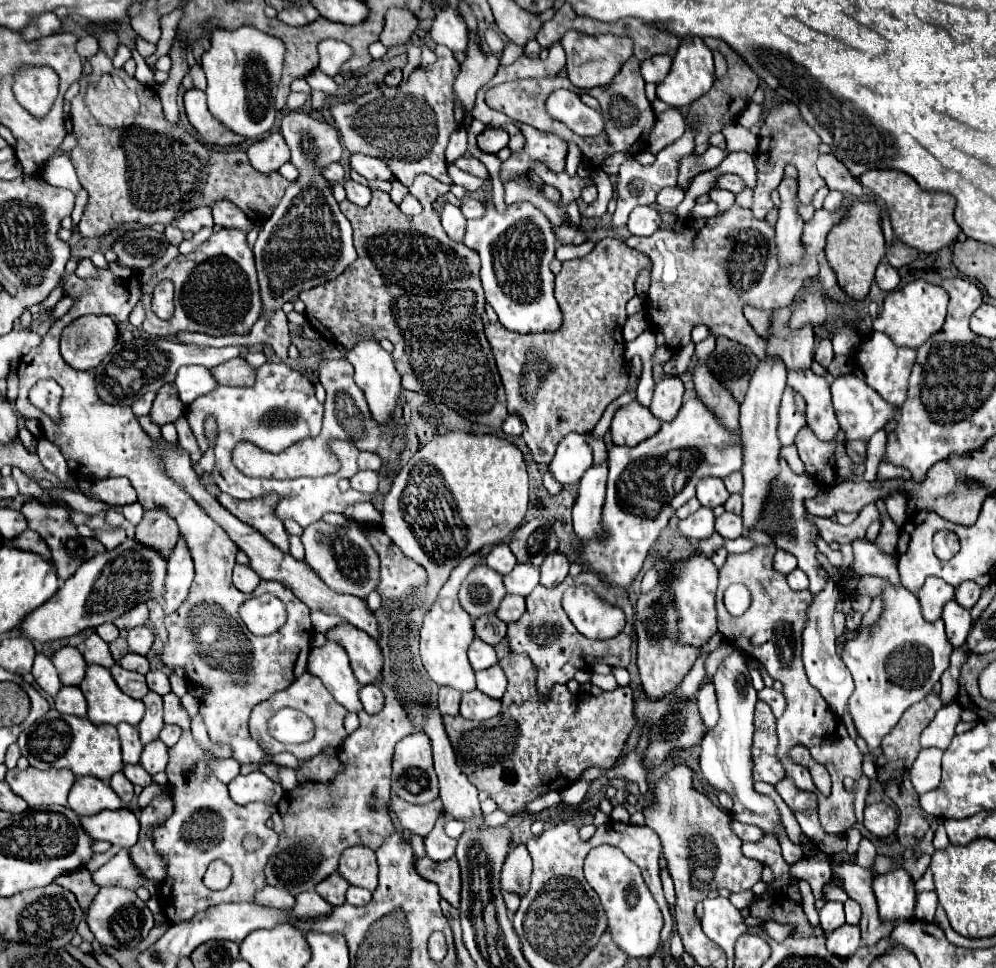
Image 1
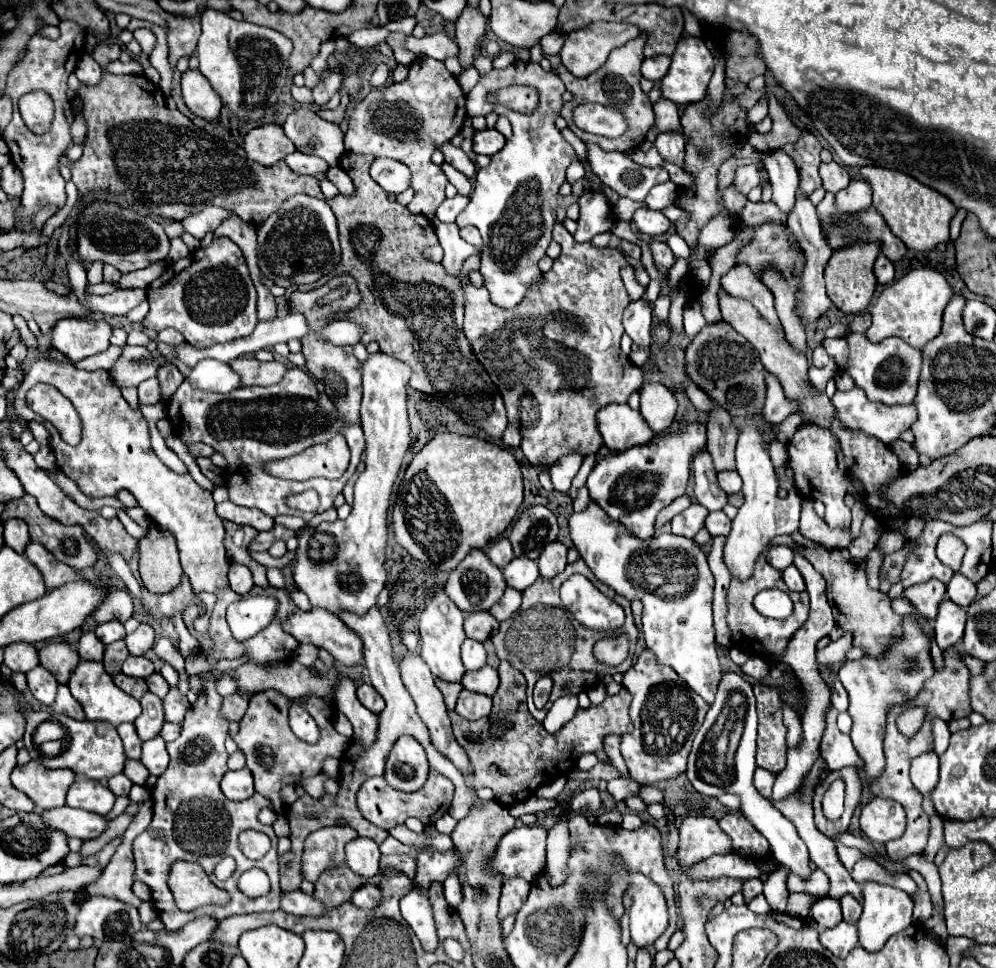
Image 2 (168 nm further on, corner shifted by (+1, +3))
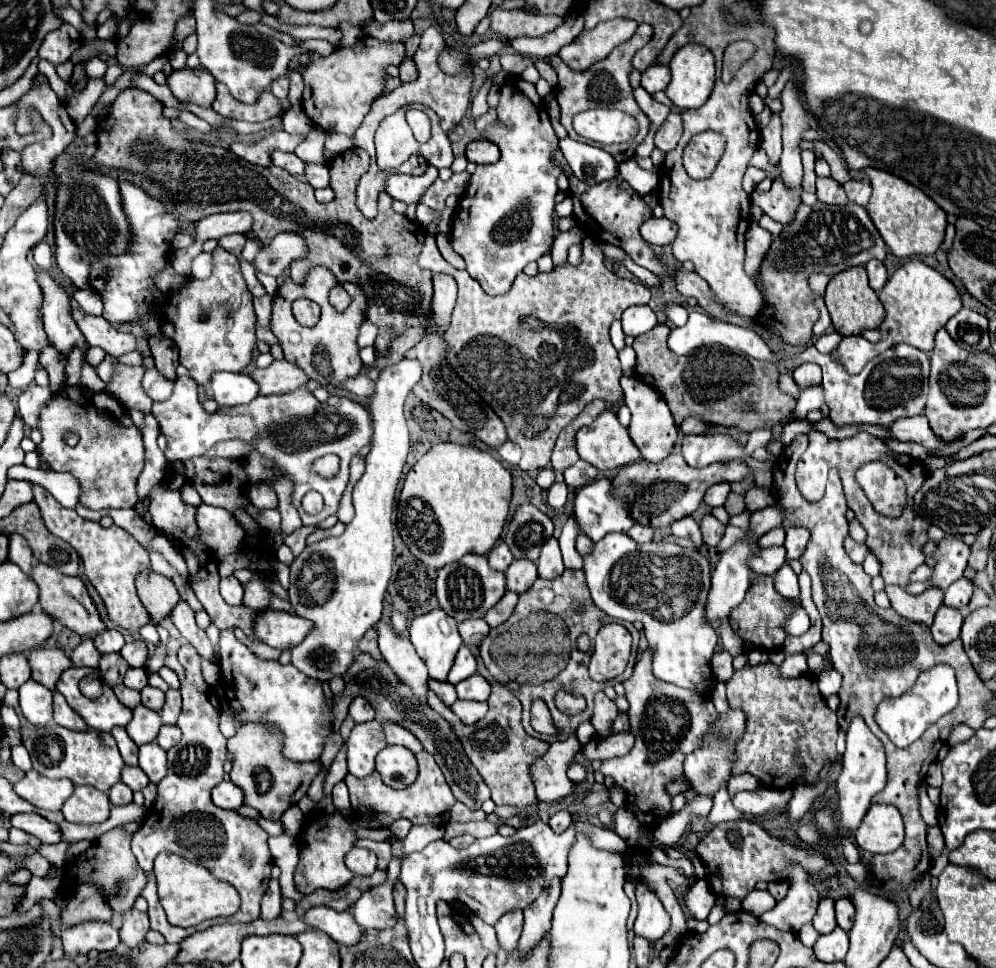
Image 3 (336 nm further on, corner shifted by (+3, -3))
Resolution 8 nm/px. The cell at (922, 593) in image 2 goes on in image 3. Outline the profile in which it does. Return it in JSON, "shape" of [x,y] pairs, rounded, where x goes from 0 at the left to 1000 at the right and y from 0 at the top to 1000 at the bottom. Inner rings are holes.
{"shape":[[[892,604],[890,615],[892,615],[896,629],[900,633],[904,633],[906,637],[910,637],[914,642],[928,644],[932,648],[936,646],[936,639],[938,639],[940,631],[942,631],[942,627],[946,625],[946,619],[948,619],[946,608],[940,608],[940,606],[934,606],[924,615],[914,615],[906,606]]]}

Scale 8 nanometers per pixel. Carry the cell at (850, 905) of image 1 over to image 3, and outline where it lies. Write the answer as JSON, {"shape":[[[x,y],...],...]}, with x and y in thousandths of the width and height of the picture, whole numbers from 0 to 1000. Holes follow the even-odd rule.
{"shape":[[[845,927],[845,929],[839,929],[839,951],[841,951],[841,958],[845,958],[847,962],[853,962],[853,958],[857,956],[857,935],[851,927]]]}

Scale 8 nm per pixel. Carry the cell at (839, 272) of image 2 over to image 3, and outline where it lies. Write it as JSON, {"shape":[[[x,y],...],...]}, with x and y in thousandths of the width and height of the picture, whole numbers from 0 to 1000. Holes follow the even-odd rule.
{"shape":[[[865,274],[853,276],[843,284],[837,284],[829,296],[829,317],[835,327],[835,334],[843,346],[863,346],[865,340],[878,340],[888,330],[888,317],[882,305],[871,296],[871,284]]]}

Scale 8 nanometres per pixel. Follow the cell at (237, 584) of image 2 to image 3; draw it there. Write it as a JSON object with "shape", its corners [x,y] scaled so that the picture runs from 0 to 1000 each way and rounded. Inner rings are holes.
{"shape":[[[227,596],[221,600],[221,615],[231,625],[243,625],[243,602],[237,596]]]}

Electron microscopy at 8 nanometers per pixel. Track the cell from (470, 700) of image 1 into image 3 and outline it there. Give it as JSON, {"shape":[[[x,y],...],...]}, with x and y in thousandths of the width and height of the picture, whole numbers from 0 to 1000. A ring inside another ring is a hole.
{"shape":[[[458,724],[454,730],[452,730],[460,743],[468,749],[476,749],[478,745],[482,745],[488,735],[490,735],[490,726],[480,726],[480,724]]]}

